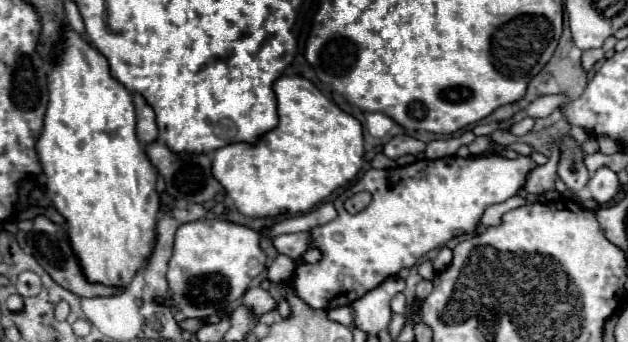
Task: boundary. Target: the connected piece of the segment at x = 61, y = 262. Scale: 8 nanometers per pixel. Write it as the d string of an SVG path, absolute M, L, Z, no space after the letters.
M45 216L35 218L35 226L33 232L27 236L29 246L33 248L33 256L35 260L45 268L45 272L63 288L67 288L69 292L77 294L79 298L95 298L95 296L117 296L123 292L123 288L115 288L115 286L103 286L103 284L91 284L85 274L83 268L79 264L79 258L75 256L71 242L67 238L67 230L63 226L53 224L51 220L47 220Z

